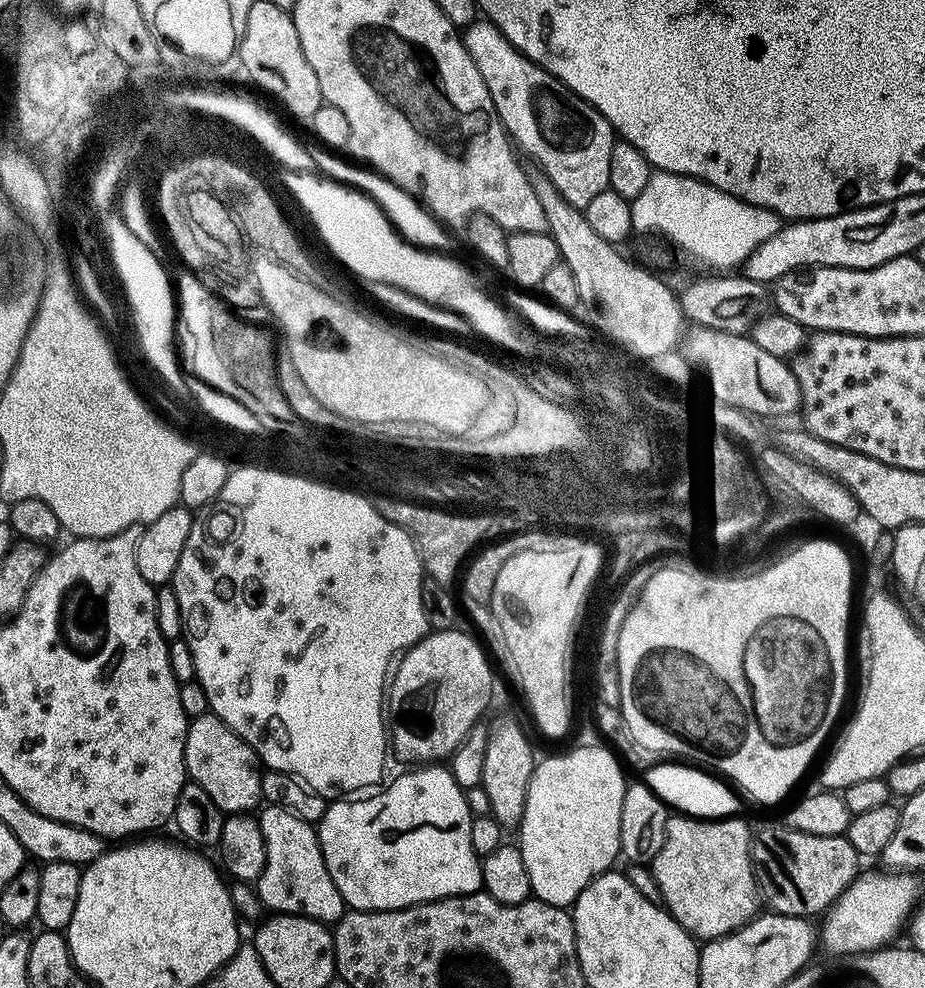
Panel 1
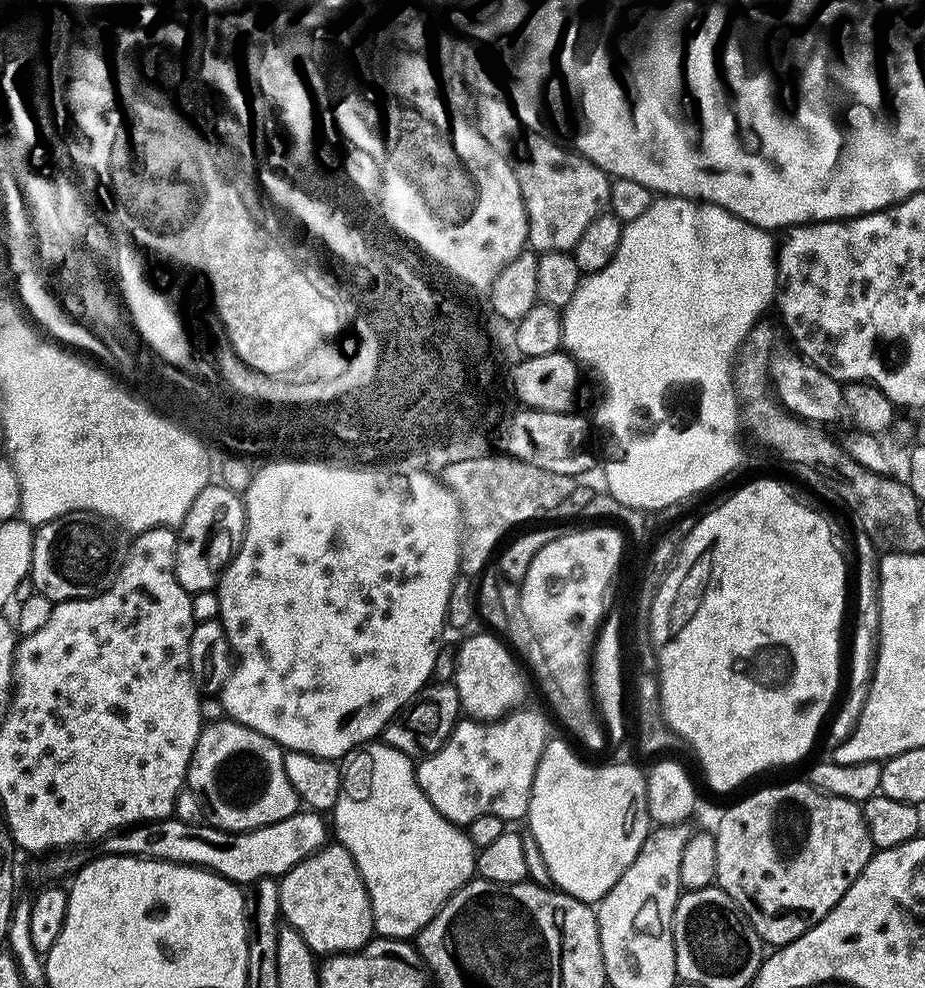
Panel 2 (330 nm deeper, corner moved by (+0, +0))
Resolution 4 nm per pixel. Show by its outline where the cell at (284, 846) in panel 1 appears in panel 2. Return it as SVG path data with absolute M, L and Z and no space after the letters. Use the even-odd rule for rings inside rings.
M329 843L313 856L305 858L301 864L295 864L282 877L279 885L280 911L283 919L291 924L294 930L298 930L298 934L302 934L313 953L355 952L357 948L363 948L373 935L372 903L364 888L364 879L361 878L352 856L343 844Z

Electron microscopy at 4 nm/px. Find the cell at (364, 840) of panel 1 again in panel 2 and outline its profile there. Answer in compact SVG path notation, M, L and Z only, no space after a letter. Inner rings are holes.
M369 742L361 747L354 749L348 753L342 760L342 771L340 773L340 793L336 799L336 807L331 809L330 820L336 823L336 832L334 828L334 836L339 843L347 848L352 856L352 860L356 864L360 876L364 879L364 888L368 892L368 897L372 903L372 926L375 935L380 938L391 938L393 940L408 940L419 934L426 925L431 922L438 914L441 904L445 904L455 892L473 879L476 872L476 857L472 841L468 839L463 831L460 832L453 821L447 820L439 810L428 801L428 795L420 788L420 784L416 781L416 773L414 771L413 757L400 752L397 748L383 742Z

